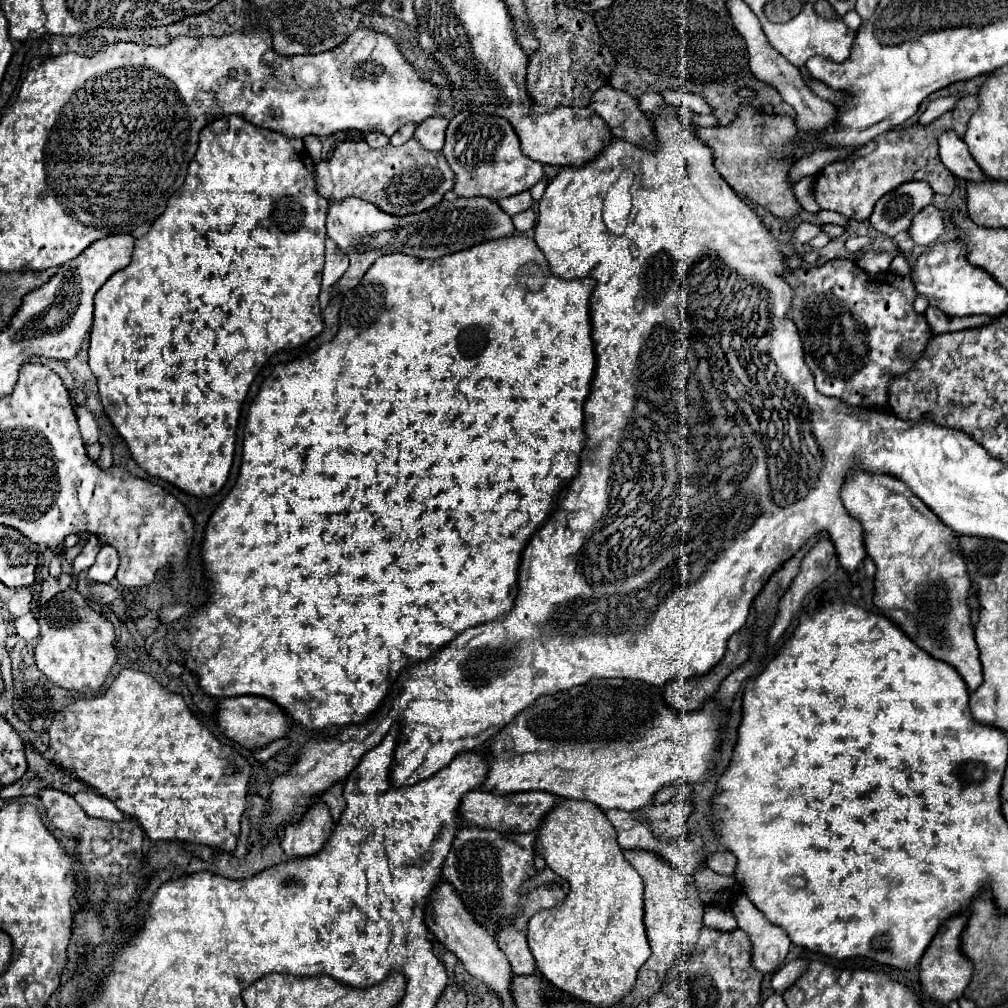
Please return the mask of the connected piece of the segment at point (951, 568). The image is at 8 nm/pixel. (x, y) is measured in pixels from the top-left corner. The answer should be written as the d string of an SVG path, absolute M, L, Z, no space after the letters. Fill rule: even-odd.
M854 471L842 487L842 503L850 515L860 519L866 553L878 569L874 605L920 649L956 667L974 691L982 683L982 665L968 607L972 581L956 533L890 475Z

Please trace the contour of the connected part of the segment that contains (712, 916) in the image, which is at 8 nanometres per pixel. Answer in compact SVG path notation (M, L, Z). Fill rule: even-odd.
M706 905L704 907L704 923L716 931L736 931L736 919L728 907L716 907L716 905Z

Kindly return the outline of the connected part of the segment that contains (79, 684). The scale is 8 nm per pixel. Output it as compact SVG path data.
M66 589L56 595L56 603L44 603L40 607L38 623L40 639L34 653L36 667L62 689L86 695L100 691L116 665L116 635L110 619L92 609L76 589Z

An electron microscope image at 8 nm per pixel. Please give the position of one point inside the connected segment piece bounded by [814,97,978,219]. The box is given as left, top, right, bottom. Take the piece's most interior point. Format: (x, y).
(852, 187)

